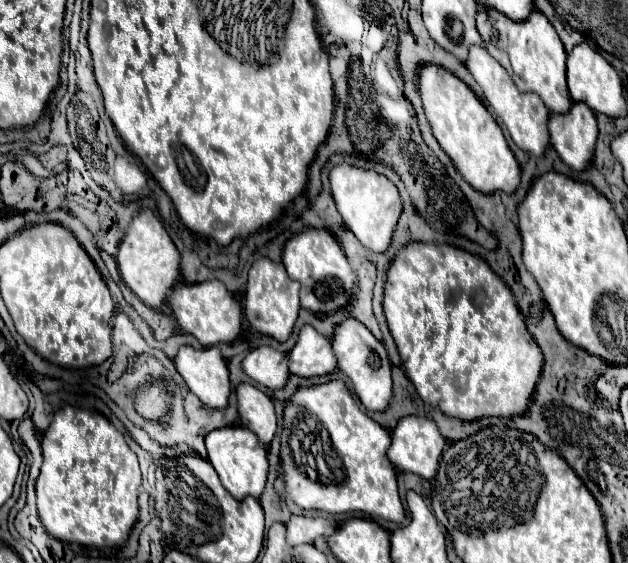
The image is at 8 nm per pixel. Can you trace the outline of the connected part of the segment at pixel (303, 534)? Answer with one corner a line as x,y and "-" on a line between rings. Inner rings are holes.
290,516
286,528
286,540
292,546
312,544
318,536
330,536
336,530
336,526
322,516

